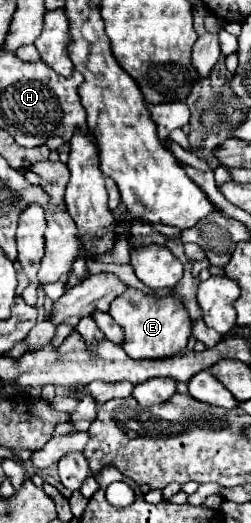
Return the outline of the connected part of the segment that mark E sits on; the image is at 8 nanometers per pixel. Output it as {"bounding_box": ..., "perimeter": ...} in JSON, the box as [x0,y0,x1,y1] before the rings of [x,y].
{"bounding_box":[108,289,192,359],"perimeter":[[[128,289],[112,301],[108,313],[122,327],[124,339],[120,345],[132,359],[166,359],[186,349],[192,323],[188,311],[182,307],[176,295],[154,297],[136,289]]]}

